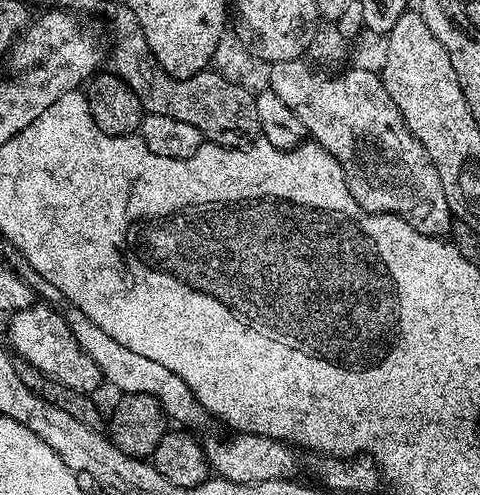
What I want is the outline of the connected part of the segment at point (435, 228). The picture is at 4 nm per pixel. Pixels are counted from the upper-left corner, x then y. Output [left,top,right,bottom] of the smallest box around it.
[269,59,452,237]

